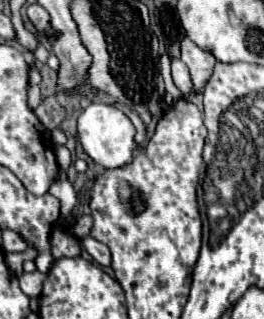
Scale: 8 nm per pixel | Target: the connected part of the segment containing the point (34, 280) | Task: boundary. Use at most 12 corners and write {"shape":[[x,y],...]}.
{"shape":[[41,271],[23,273],[19,287],[29,297],[39,297],[45,281]]}

